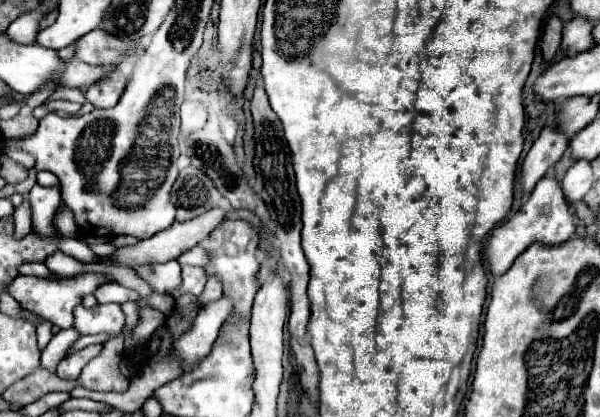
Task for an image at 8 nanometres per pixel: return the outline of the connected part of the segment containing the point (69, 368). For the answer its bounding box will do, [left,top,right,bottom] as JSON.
[57,345,103,379]

